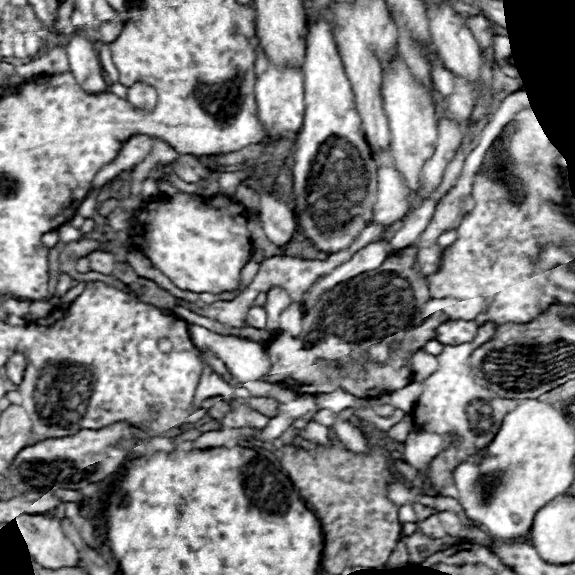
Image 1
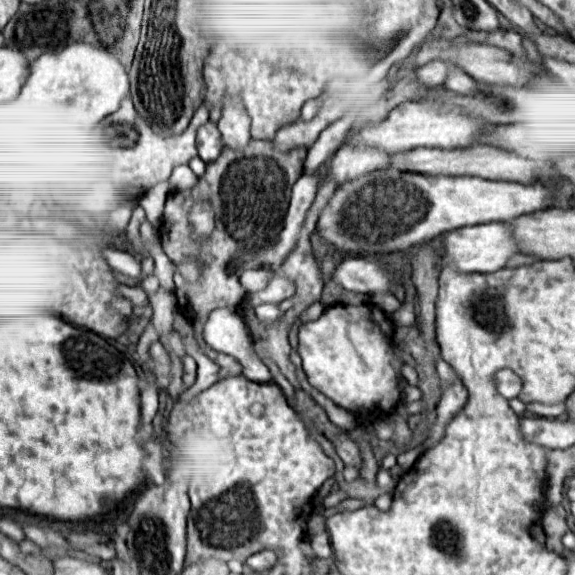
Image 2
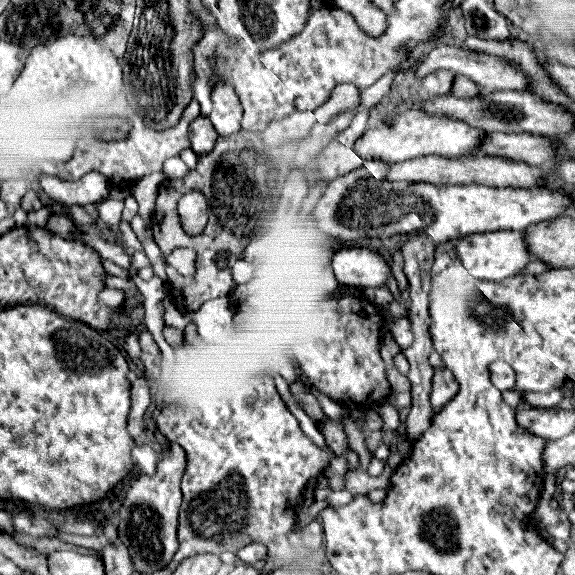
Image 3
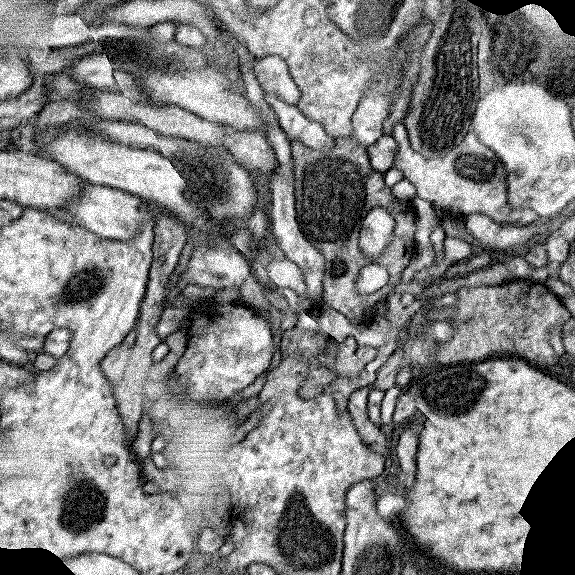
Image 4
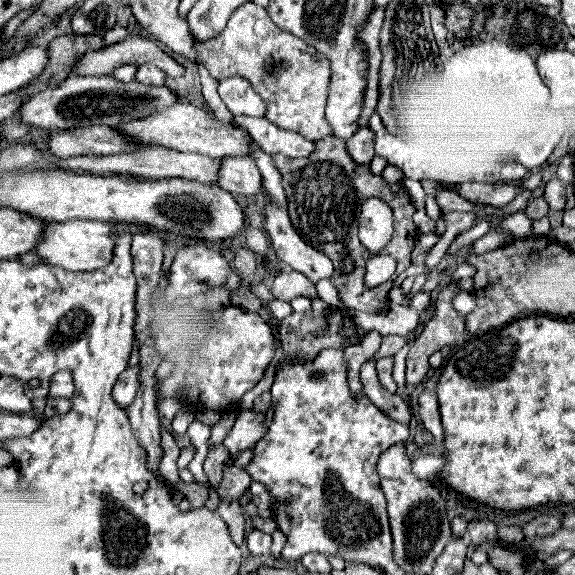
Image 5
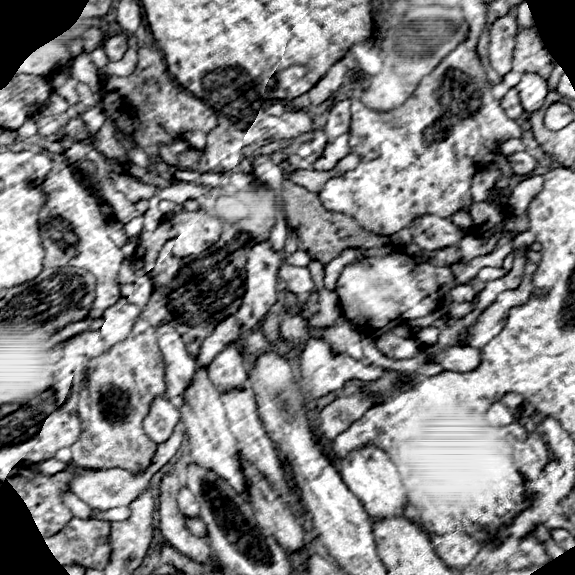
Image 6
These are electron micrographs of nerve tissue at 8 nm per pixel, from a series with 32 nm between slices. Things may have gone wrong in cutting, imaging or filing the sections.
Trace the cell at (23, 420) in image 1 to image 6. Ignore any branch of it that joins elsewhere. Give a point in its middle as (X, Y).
(503, 34)

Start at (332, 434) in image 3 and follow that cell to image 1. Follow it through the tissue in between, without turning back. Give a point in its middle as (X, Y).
(102, 262)

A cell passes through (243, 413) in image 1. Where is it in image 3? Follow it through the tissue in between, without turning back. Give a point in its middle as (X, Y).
(151, 355)

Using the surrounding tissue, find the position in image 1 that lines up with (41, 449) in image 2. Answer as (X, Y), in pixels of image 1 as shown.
(186, 555)

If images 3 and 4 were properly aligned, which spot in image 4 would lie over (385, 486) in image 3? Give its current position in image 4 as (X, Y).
(147, 476)

